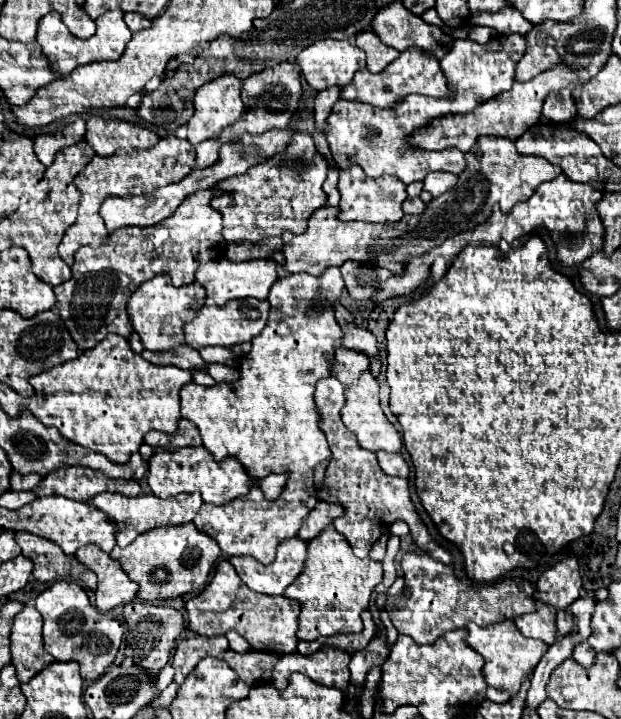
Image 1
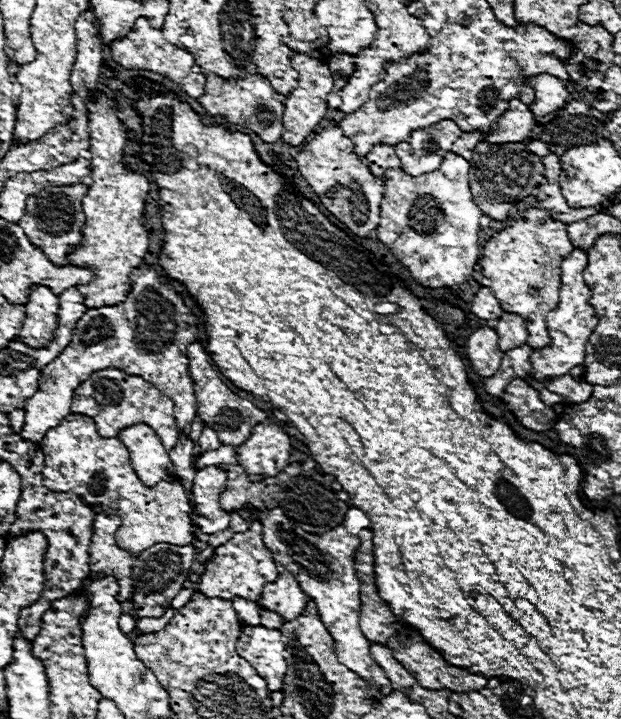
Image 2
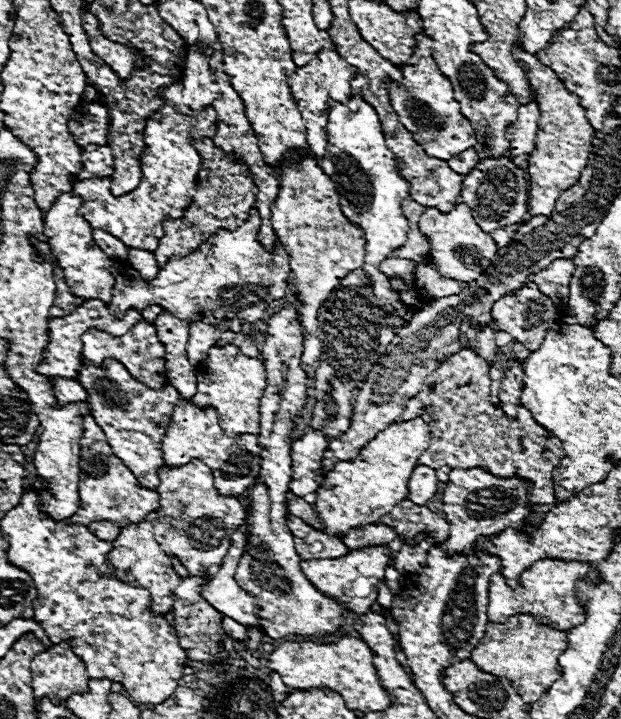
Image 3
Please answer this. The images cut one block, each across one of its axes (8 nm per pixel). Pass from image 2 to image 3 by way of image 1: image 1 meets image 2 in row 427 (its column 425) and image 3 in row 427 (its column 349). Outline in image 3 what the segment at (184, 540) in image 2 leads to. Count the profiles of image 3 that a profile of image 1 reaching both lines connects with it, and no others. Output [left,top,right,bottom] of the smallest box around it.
[64,414,160,528]

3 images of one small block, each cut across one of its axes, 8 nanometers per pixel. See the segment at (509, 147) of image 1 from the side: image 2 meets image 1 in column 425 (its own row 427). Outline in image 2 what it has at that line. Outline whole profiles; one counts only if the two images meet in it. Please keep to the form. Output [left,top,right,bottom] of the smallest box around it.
[188,352,268,446]

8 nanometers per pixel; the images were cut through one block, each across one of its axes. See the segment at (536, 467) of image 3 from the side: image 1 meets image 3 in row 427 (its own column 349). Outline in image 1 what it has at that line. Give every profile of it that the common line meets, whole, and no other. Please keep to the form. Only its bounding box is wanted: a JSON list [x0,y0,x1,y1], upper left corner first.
[316,378,454,564]

